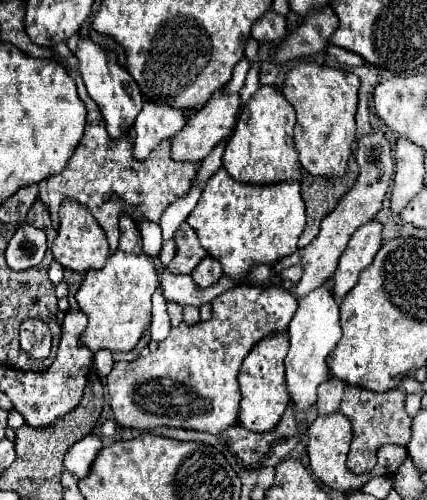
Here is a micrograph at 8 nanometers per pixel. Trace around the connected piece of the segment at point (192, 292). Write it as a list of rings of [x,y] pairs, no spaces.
[[[162,268],[160,274],[162,274],[160,288],[162,288],[166,302],[180,302],[184,306],[188,306],[188,304],[202,306],[206,302],[212,302],[218,294],[222,294],[224,290],[234,286],[234,282],[228,276],[222,276],[218,284],[202,290],[202,288],[196,288],[190,274],[170,274],[168,268]]]

